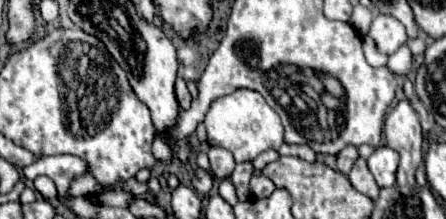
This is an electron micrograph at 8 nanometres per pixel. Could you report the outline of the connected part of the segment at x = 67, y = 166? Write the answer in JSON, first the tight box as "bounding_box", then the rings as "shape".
{"bounding_box":[23,154,87,198],"shape":[[[63,154],[63,156],[41,156],[33,164],[23,168],[25,178],[31,181],[34,181],[41,174],[49,176],[55,182],[61,198],[67,196],[71,180],[75,176],[79,176],[79,174],[85,174],[85,172],[87,172],[85,162],[81,158],[69,156],[69,154]]]}

